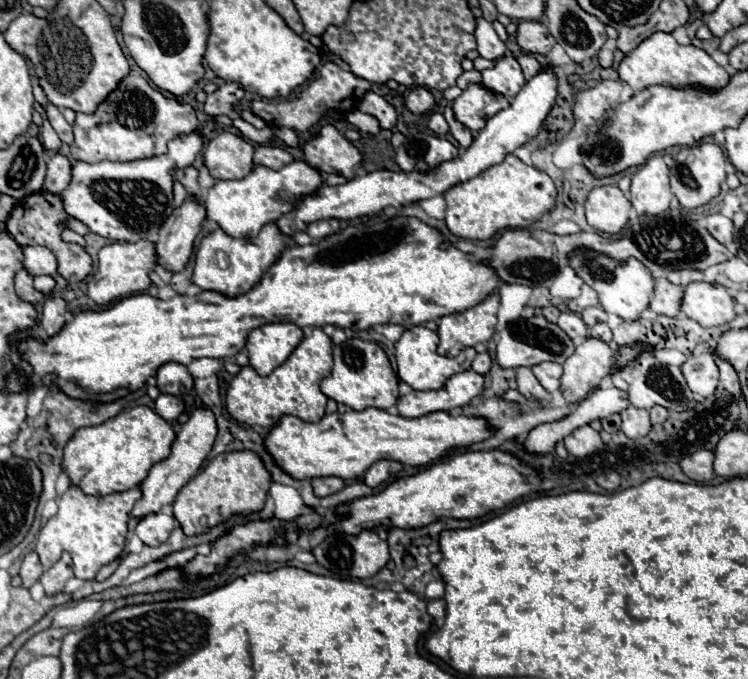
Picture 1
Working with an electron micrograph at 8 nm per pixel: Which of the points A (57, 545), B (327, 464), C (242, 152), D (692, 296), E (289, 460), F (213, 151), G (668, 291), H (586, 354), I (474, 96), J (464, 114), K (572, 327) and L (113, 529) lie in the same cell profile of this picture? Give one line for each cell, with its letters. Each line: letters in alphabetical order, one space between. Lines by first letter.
A L
B E
C F
D
G
H
I J
K

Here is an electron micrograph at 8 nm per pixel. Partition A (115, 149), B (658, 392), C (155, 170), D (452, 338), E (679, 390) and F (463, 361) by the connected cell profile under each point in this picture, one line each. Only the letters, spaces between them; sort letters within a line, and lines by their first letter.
A
B E
C
D
F

